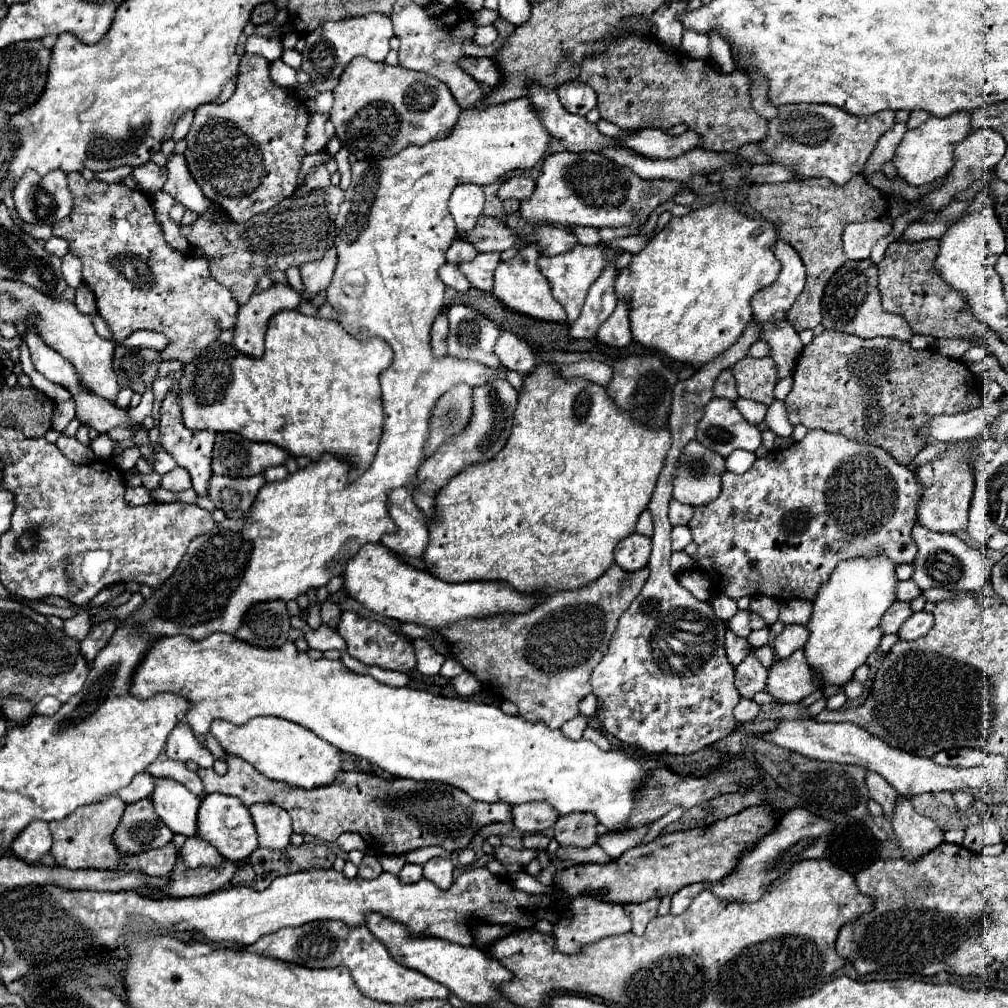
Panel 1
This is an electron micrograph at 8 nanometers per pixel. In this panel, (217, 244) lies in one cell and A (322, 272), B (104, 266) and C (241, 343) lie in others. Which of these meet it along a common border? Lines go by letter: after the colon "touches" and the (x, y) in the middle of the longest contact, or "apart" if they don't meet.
A: touches (317, 259)
B: touches (219, 283)
C: touches (248, 298)

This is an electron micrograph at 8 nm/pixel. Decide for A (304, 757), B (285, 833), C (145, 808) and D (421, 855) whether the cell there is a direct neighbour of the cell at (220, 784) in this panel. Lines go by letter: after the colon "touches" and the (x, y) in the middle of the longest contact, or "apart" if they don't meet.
A: touches (278, 780)
B: touches (280, 807)
C: apart
D: touches (430, 846)

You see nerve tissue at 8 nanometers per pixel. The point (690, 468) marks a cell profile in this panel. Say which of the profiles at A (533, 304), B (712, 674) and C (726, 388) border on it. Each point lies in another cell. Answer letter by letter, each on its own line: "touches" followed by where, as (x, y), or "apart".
A: apart
B: touches (676, 466)
C: apart

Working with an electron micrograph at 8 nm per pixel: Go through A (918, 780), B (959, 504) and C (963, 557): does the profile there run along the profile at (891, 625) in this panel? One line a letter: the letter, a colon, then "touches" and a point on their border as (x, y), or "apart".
A: apart
B: apart
C: apart

